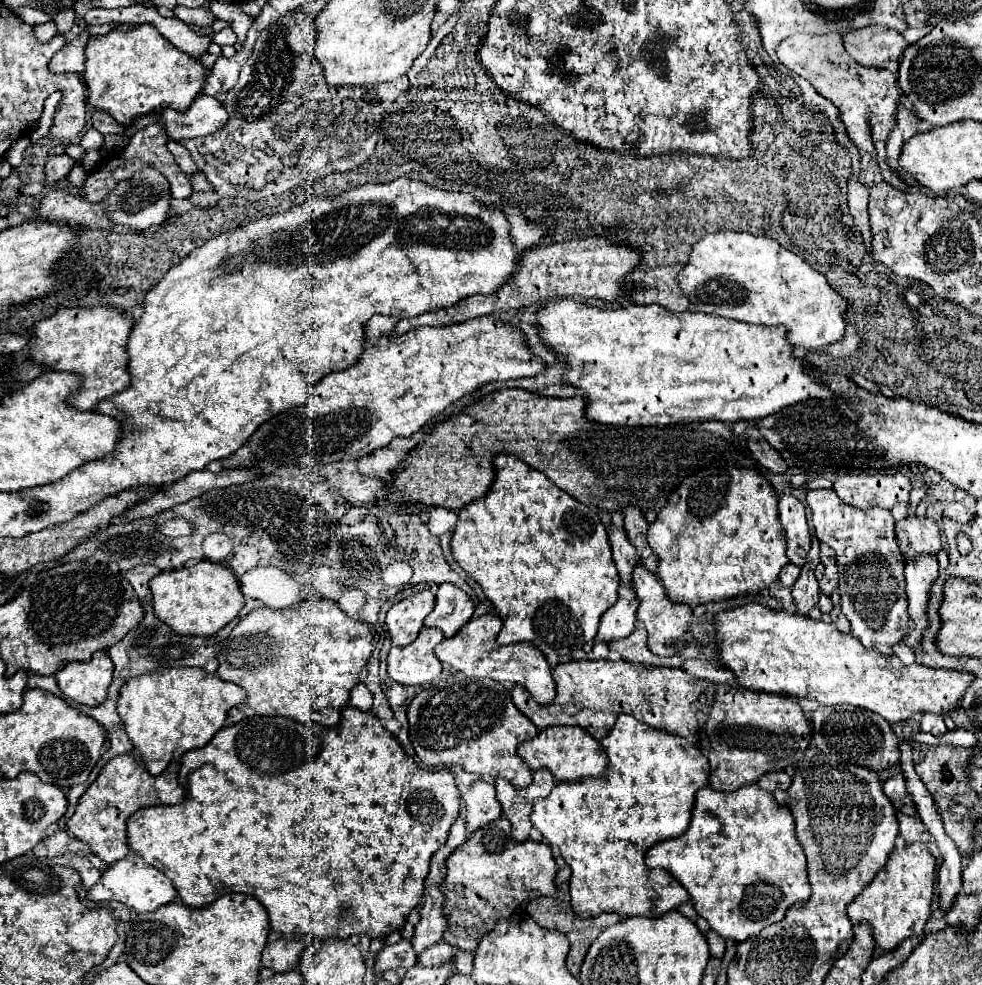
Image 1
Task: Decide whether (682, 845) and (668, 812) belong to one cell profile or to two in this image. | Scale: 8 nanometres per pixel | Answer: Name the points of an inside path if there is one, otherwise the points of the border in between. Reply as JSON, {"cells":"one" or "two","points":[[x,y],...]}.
{"cells":"two","points":[[644,857],[646,856],[646,851],[649,851],[651,846],[664,839],[676,838],[687,831],[692,818],[695,794],[700,789]]}

